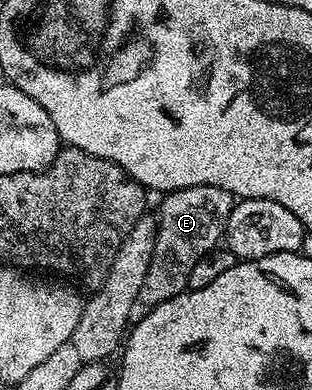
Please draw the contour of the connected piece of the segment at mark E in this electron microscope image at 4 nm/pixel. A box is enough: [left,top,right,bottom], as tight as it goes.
[138,186,236,310]

